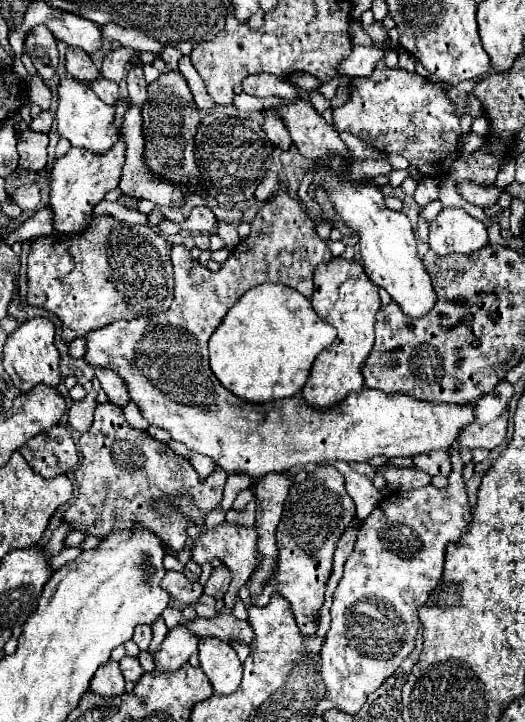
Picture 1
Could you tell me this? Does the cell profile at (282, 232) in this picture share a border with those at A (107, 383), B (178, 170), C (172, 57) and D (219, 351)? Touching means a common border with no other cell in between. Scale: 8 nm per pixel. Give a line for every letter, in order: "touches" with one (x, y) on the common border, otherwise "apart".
A: touches (120, 376)
B: apart
C: apart
D: touches (222, 321)

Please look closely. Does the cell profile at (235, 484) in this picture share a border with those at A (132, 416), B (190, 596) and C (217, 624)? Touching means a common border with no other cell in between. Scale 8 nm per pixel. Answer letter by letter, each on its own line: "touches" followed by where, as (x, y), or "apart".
A: apart
B: apart
C: apart

